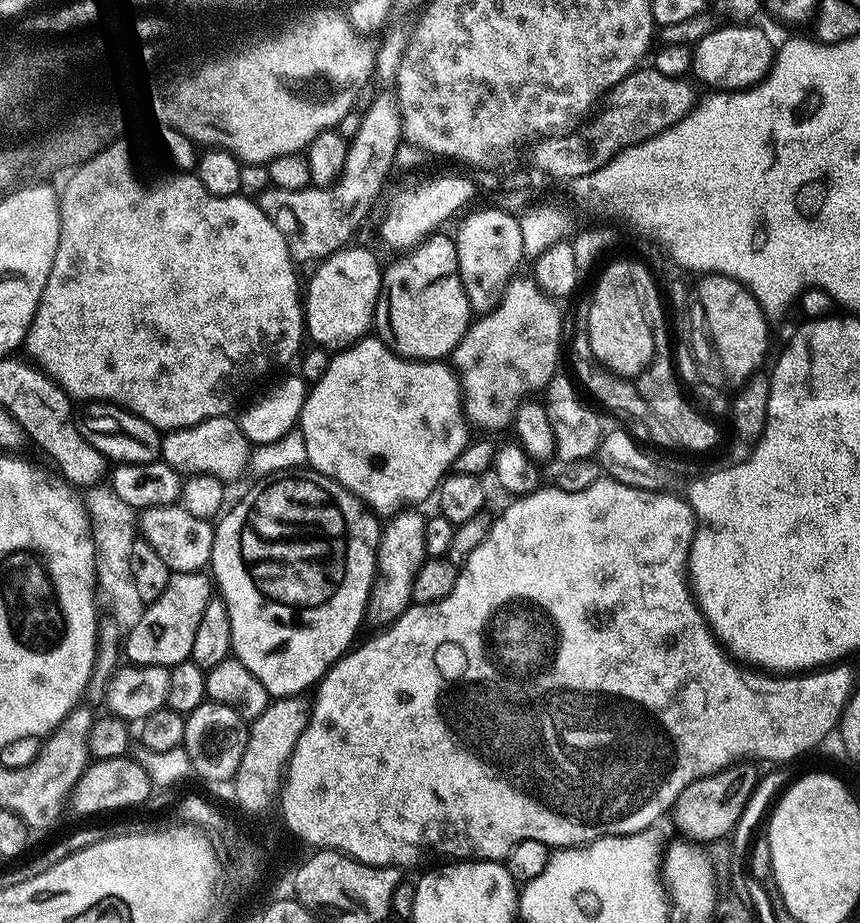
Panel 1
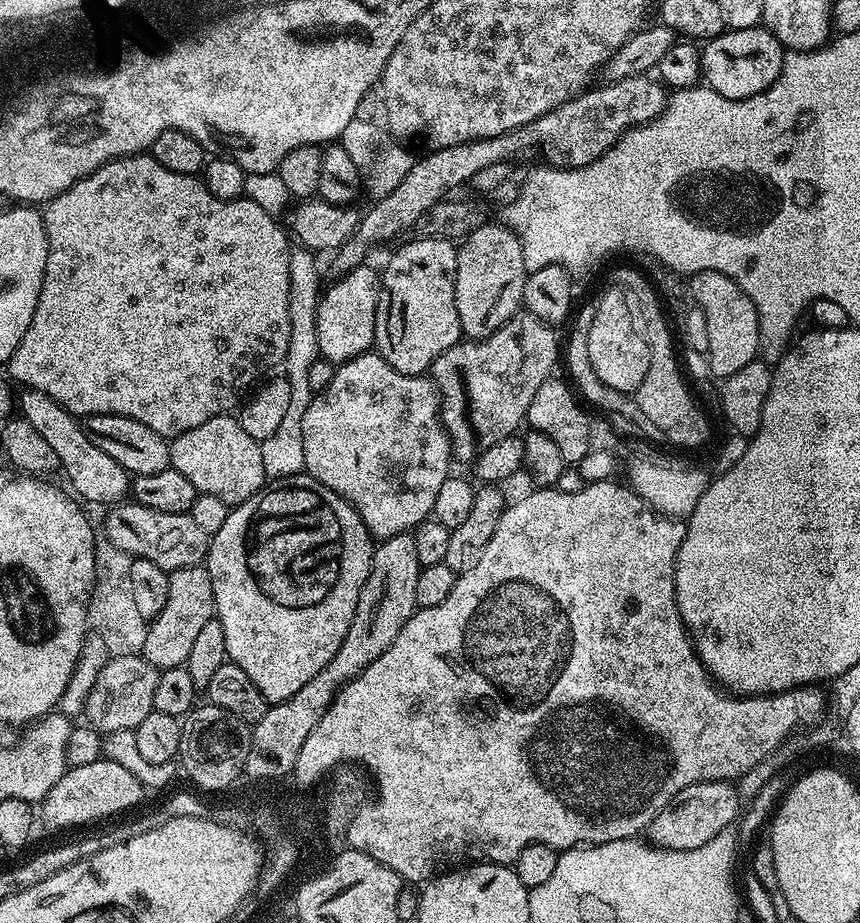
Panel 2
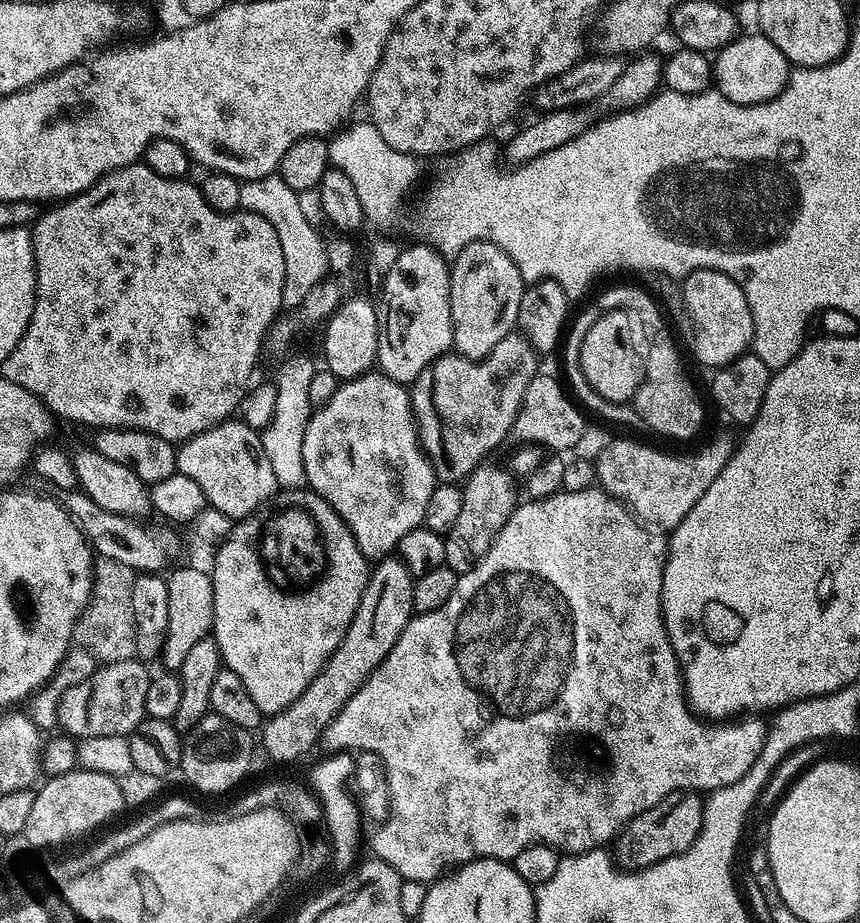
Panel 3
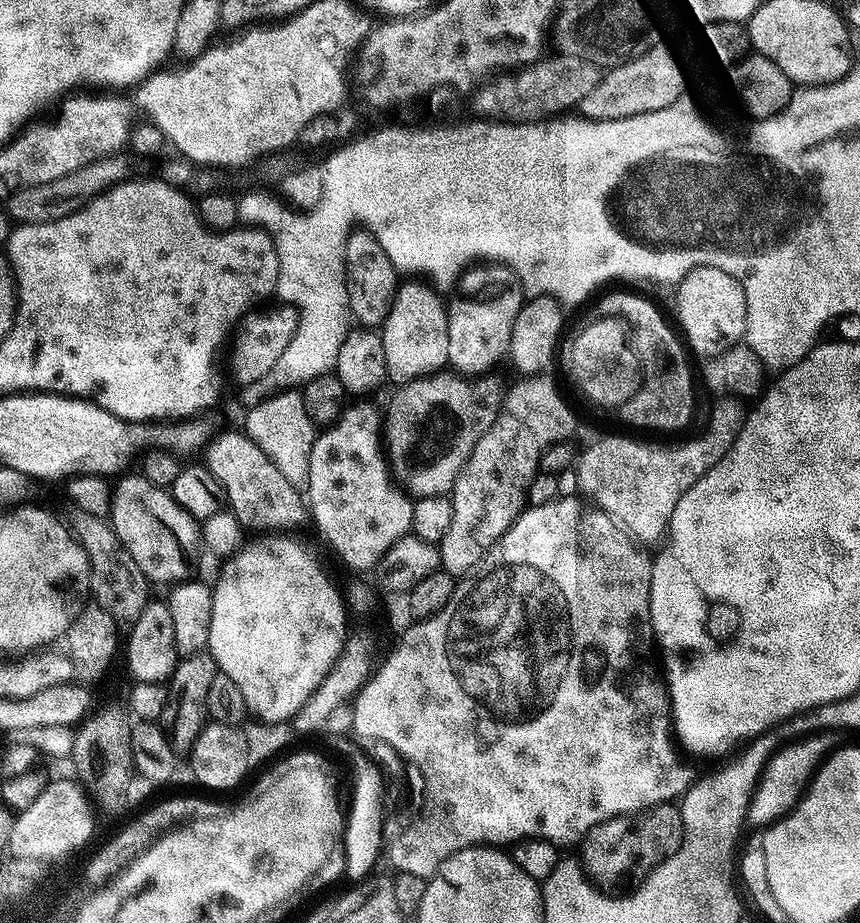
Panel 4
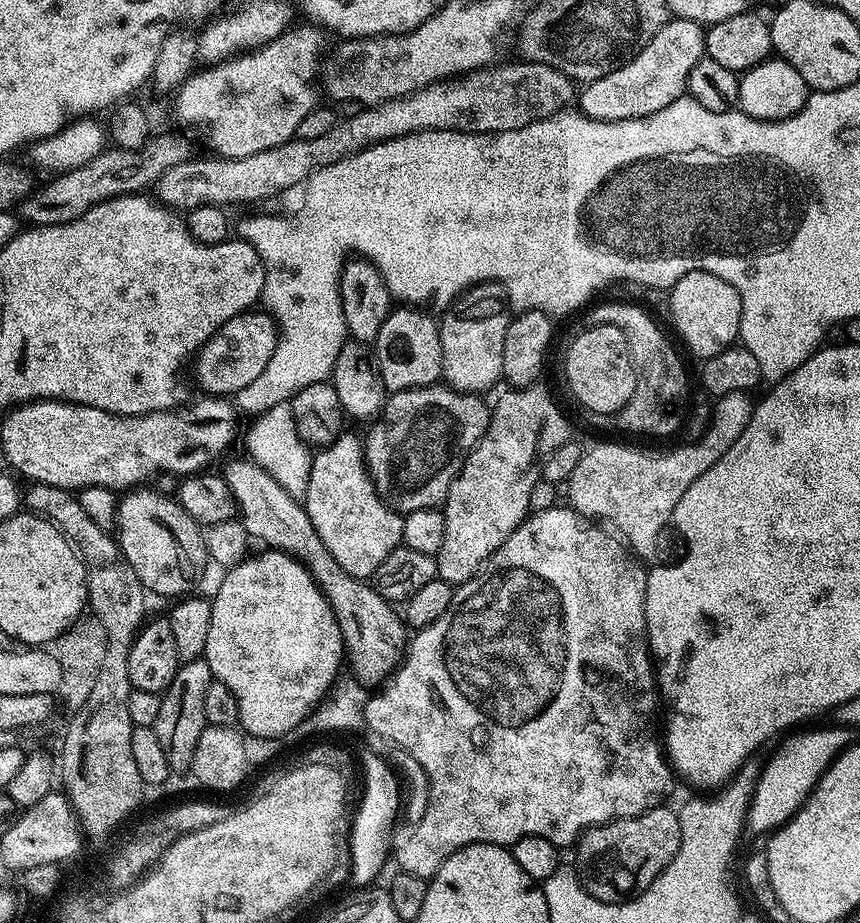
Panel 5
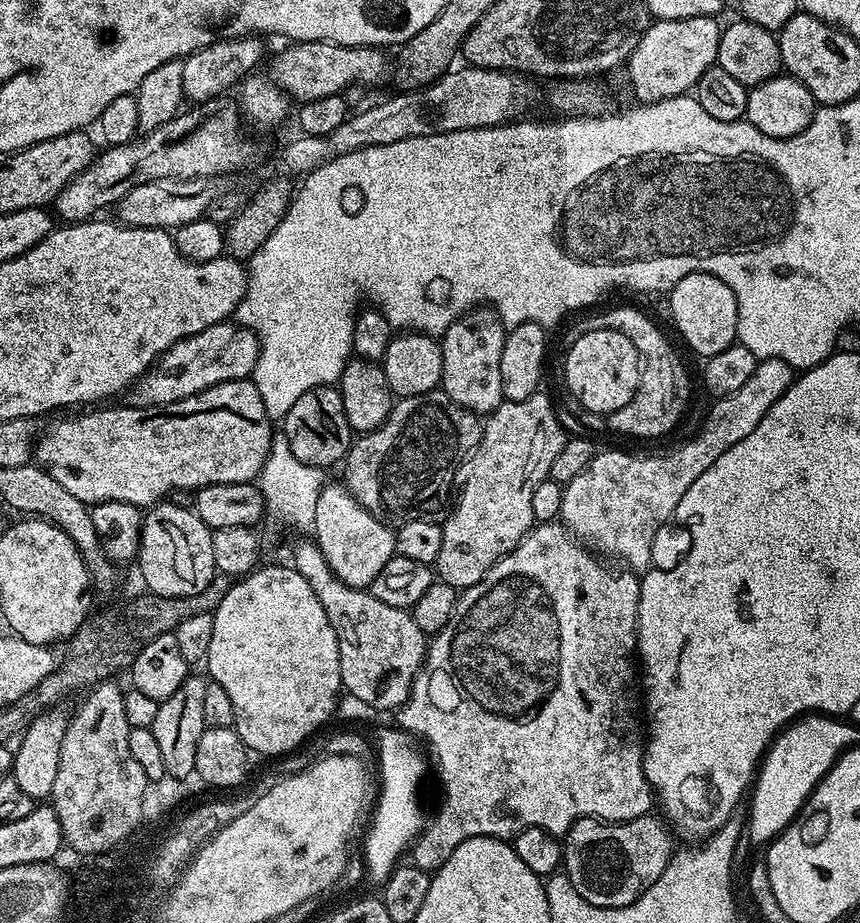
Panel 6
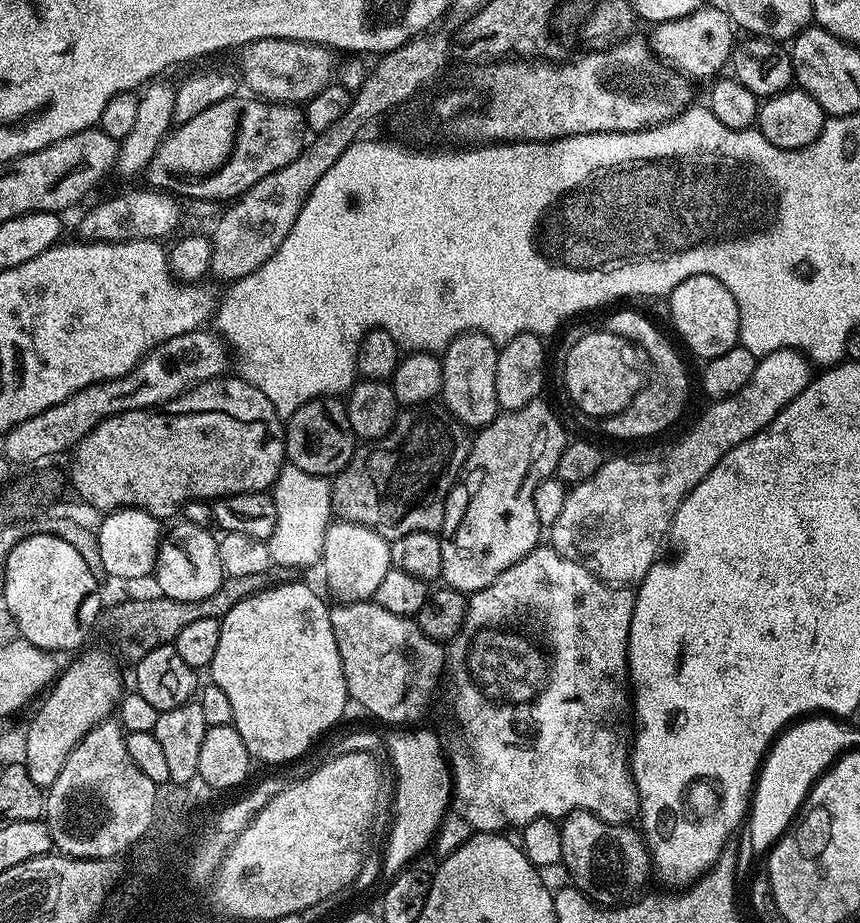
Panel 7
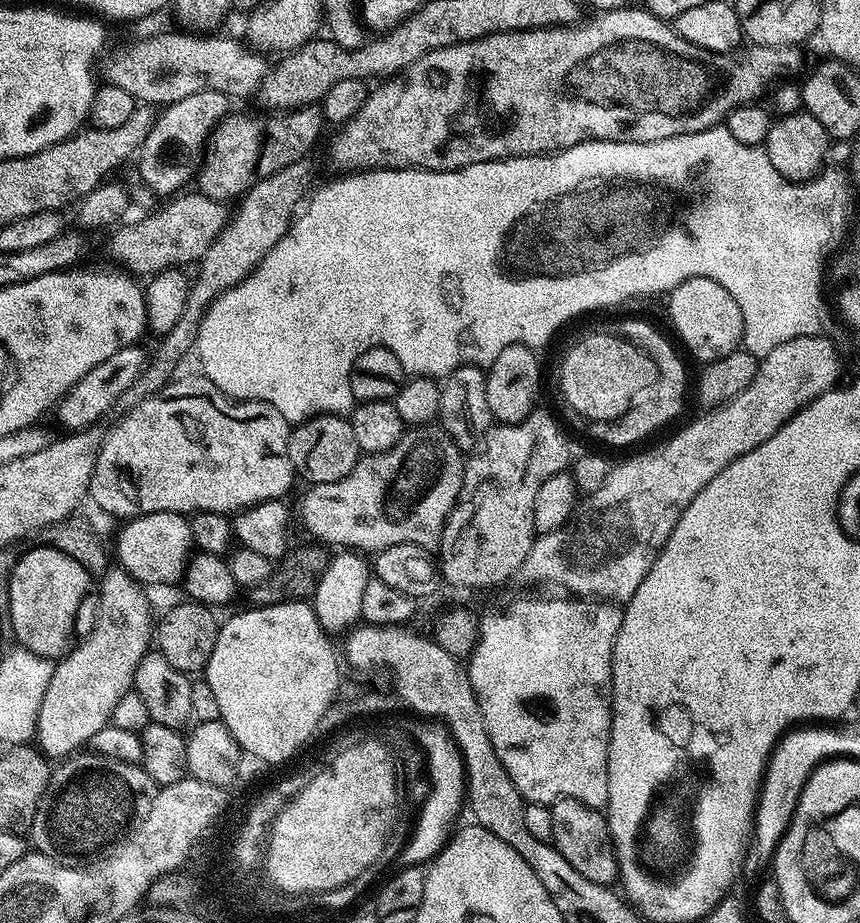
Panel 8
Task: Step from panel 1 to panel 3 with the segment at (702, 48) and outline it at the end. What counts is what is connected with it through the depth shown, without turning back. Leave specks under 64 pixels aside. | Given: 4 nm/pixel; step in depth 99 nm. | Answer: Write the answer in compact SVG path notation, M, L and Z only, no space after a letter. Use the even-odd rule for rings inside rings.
M762 34L756 36L737 35L728 45L721 48L714 56L714 88L730 102L739 104L765 104L774 99L788 81L790 65L786 54Z

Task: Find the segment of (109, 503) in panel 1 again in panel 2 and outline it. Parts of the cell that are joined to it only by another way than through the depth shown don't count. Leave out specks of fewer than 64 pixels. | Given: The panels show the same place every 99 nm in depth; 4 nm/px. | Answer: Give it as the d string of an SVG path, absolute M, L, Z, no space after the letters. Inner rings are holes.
M102 540L95 550L95 582L88 598L88 629L104 640L111 655L140 654L145 644L148 622L142 618L135 605L131 587L133 557L112 543Z

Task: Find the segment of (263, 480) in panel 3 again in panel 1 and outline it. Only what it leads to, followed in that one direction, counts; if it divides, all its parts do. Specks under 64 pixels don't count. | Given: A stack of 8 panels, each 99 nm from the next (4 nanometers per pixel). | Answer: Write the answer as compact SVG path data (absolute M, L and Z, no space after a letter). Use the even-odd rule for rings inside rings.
M231 415L206 418L189 428L169 431L160 442L160 456L175 472L190 476L217 476L231 482L248 465L250 445L242 434L239 419Z

